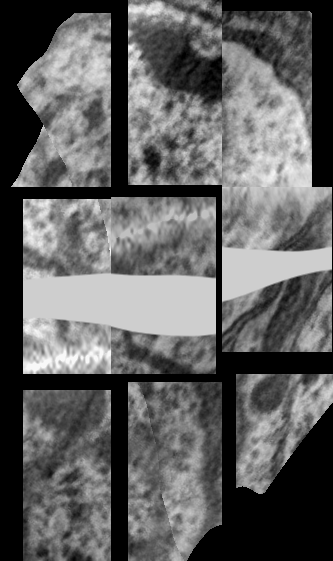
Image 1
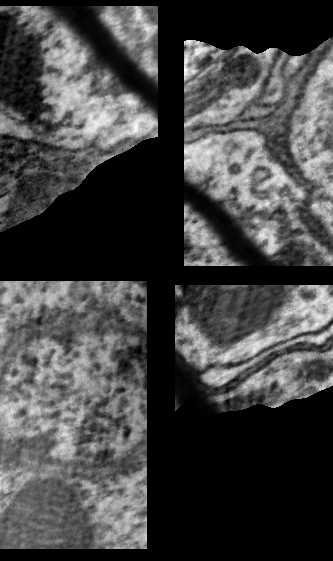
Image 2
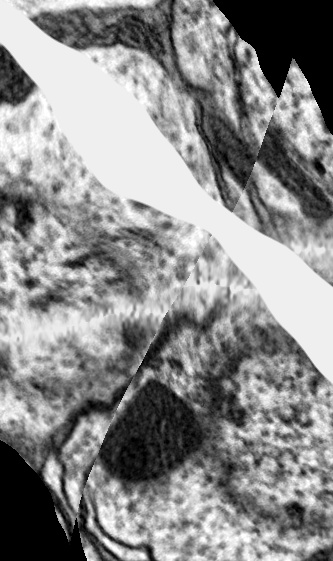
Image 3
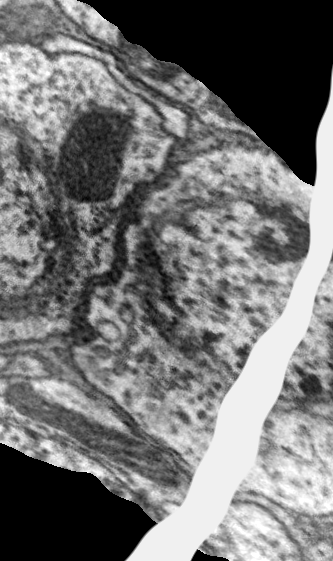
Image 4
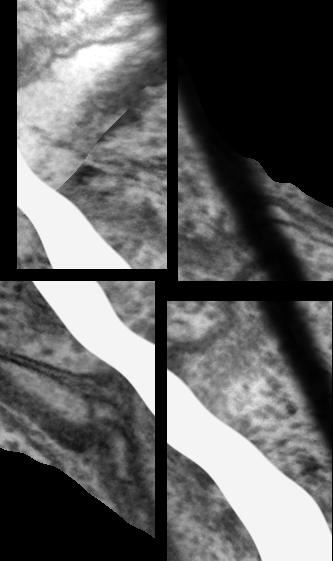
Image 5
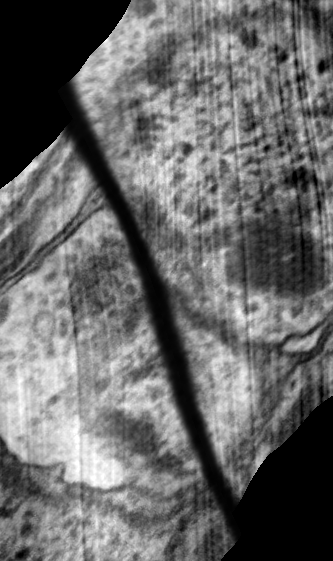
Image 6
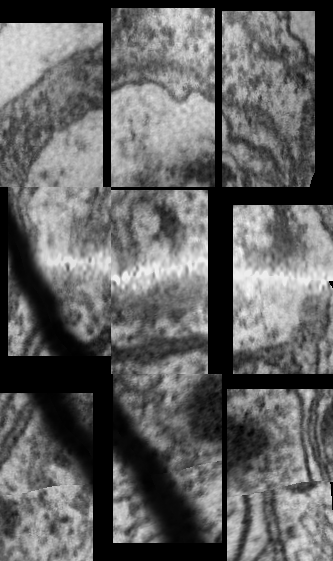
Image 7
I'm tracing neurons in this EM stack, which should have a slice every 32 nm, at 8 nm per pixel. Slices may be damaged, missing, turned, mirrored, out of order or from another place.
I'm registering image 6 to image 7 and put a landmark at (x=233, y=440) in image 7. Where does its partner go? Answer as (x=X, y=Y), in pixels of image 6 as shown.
(x=287, y=272)

